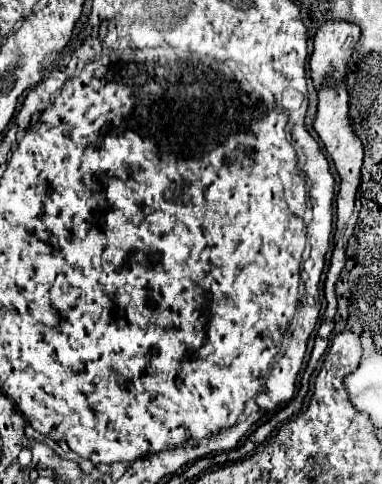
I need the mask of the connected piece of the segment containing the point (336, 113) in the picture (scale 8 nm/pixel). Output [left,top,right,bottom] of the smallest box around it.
[249,81,363,443]

